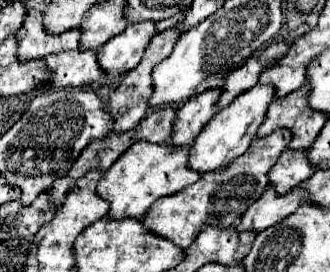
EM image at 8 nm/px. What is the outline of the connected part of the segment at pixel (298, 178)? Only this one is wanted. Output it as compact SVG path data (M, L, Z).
M284 151L276 165L268 171L268 181L276 195L286 195L292 187L300 185L314 173L314 167L306 159L306 151Z

